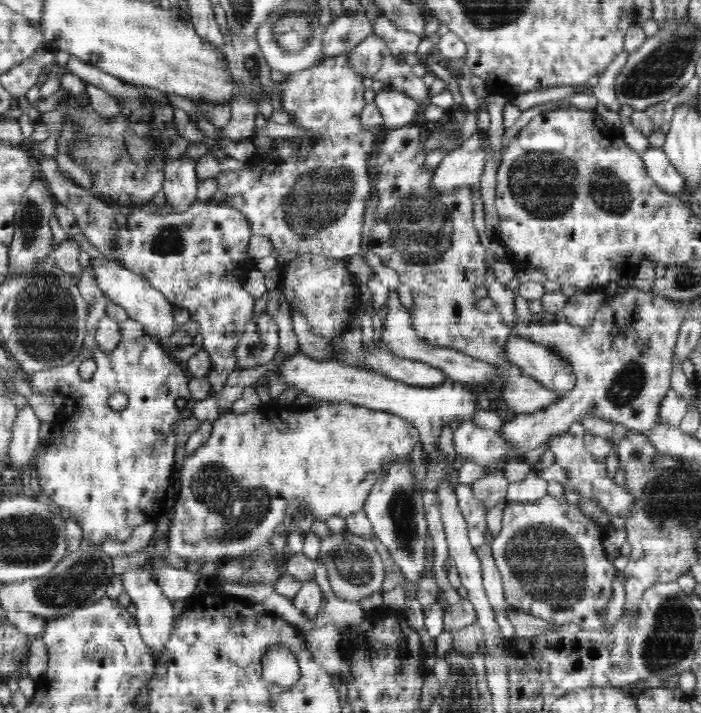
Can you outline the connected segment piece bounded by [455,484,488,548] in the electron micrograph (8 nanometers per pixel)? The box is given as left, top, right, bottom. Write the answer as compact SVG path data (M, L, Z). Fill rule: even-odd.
M457 484L455 486L457 503L468 526L471 545L478 548L485 543L488 527L486 524L486 513L482 503L473 495L470 485Z

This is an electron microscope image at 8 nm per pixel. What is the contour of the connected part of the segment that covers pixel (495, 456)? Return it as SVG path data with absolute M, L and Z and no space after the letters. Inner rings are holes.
M461 422L460 428L453 432L454 450L458 464L470 461L480 466L487 466L498 462L506 456L513 446L506 446L501 430L484 429L468 426L468 422Z

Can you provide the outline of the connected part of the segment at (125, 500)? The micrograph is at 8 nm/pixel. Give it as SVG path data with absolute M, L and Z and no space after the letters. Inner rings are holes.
M147 334L138 339L121 339L118 346L110 351L100 350L97 345L93 352L83 347L70 364L29 376L28 385L34 393L42 394L58 389L59 394L65 398L63 407L56 412L52 423L51 441L39 445L35 464L40 488L46 496L50 496L53 506L57 504L62 508L65 518L73 518L82 527L84 545L101 547L106 540L124 542L130 538L135 527L147 522L156 523L156 518L169 508L166 497L160 496L168 496L172 491L170 470L174 466L176 454L172 426L178 422L178 418L190 418L191 406L198 401L190 396L189 406L178 412L178 398L186 399L188 394L186 382L189 381L180 364L170 362L170 356L160 348L160 344L156 344L155 338ZM90 357L96 363L96 370L92 378L83 380L78 373L80 364ZM116 392L128 397L129 403L121 412L112 410L108 403L108 398Z

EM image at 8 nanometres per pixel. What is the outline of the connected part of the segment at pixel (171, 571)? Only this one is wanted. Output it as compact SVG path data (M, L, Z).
M167 563L162 564L162 568L155 574L160 590L172 603L185 600L192 595L201 578L197 572L192 573L186 568L174 568Z

